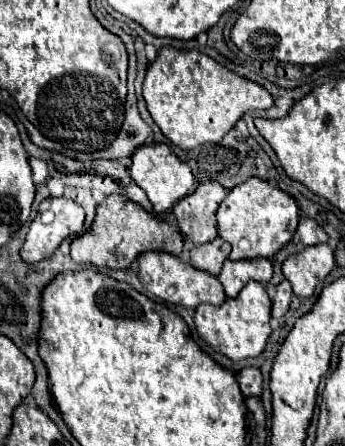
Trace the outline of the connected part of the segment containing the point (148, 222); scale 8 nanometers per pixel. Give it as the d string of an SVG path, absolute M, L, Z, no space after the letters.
M109 195L97 207L97 217L91 229L71 241L71 259L75 263L89 263L95 267L127 269L145 251L165 251L179 255L183 251L181 233L165 221L157 221L141 205L129 201L123 195Z

